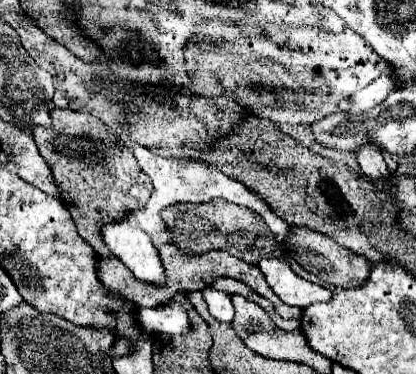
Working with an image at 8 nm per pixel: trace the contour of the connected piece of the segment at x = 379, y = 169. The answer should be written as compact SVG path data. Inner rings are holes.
M367 143L363 145L359 151L357 151L357 157L359 157L359 165L361 165L361 171L371 179L371 181L387 181L387 177L391 177L387 165L385 165L385 159L379 151L379 147L375 147L373 143Z

